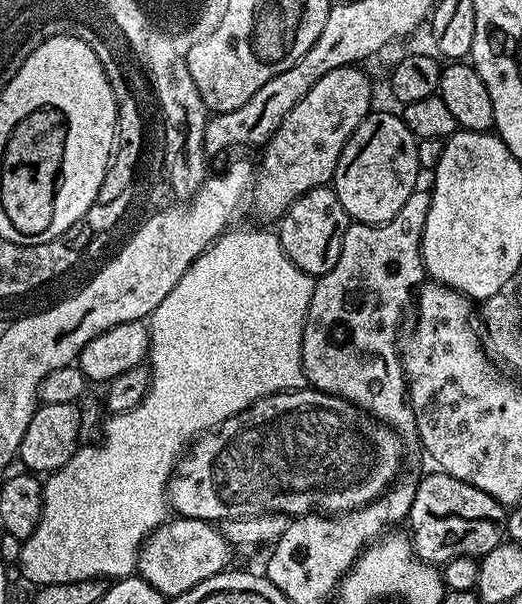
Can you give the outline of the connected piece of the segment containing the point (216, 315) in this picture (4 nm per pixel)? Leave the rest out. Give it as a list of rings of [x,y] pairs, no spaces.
[[[234,229],[232,232],[226,232],[213,243],[209,249],[203,251],[200,256],[193,261],[193,266],[187,268],[187,272],[183,272],[183,276],[179,280],[179,284],[175,284],[175,288],[171,288],[171,292],[167,292],[167,297],[163,300],[163,304],[159,304],[159,308],[155,308],[151,317],[147,322],[147,329],[149,332],[149,352],[147,355],[147,366],[151,373],[147,378],[147,389],[145,397],[141,399],[141,404],[135,408],[131,408],[127,412],[122,414],[112,415],[108,420],[109,423],[105,426],[105,435],[102,436],[101,442],[97,442],[94,446],[82,445],[79,449],[73,453],[71,460],[63,468],[53,471],[52,474],[48,475],[43,482],[43,497],[45,503],[41,509],[41,519],[39,524],[35,528],[35,532],[29,538],[24,539],[23,545],[19,551],[19,567],[25,573],[25,578],[29,582],[34,582],[34,587],[40,588],[43,586],[54,586],[55,584],[75,584],[76,582],[92,582],[94,580],[120,580],[128,578],[138,569],[139,566],[139,551],[142,546],[145,545],[150,534],[156,533],[157,529],[165,525],[167,519],[170,517],[169,513],[164,509],[164,494],[162,494],[161,482],[165,480],[165,474],[168,474],[170,466],[172,466],[174,454],[177,454],[177,450],[180,449],[180,444],[185,441],[185,438],[189,438],[191,434],[196,434],[197,430],[201,430],[201,427],[209,426],[210,423],[219,425],[221,419],[225,418],[226,415],[234,415],[235,412],[244,413],[245,410],[249,409],[249,406],[255,404],[256,401],[263,397],[267,397],[269,394],[278,394],[281,391],[295,391],[302,389],[306,385],[307,379],[305,377],[305,365],[301,362],[301,338],[305,335],[305,318],[309,315],[309,305],[311,304],[313,290],[315,282],[310,275],[306,274],[305,271],[300,270],[294,262],[285,254],[285,249],[281,247],[280,237],[276,233],[268,234],[265,230],[237,230]]]

